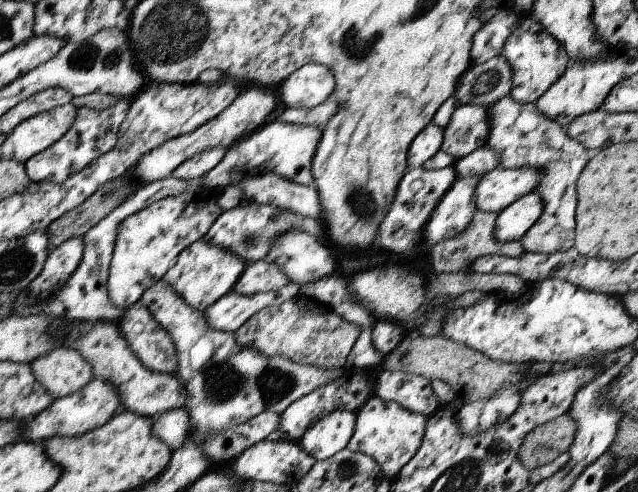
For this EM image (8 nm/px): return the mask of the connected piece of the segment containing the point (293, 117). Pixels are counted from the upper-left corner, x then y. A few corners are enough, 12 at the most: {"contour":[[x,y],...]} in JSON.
{"contour":[[325,99],[310,109],[285,108],[270,119],[324,127],[338,102]]}

